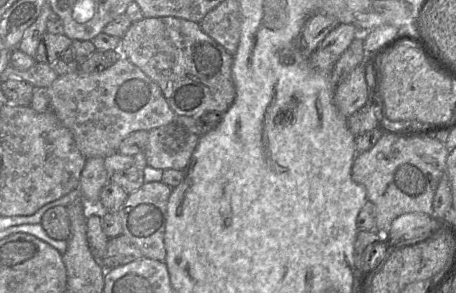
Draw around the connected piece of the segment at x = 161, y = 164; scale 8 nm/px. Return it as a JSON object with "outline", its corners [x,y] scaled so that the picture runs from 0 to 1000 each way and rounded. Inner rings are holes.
{"outline":[[[384,413],[325,454],[325,488],[314,515],[320,567],[353,580],[410,573],[439,464]]]}

